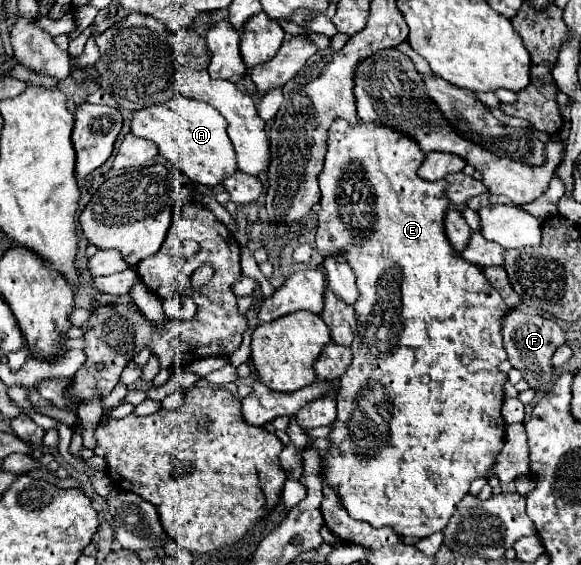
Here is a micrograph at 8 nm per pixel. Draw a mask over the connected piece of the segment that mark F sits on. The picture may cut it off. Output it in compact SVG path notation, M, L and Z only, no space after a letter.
M511 309L503 319L503 345L509 355L509 363L521 371L523 379L531 389L547 387L551 383L551 355L559 345L565 343L565 333L557 321L543 319L537 315L527 315L517 309Z

